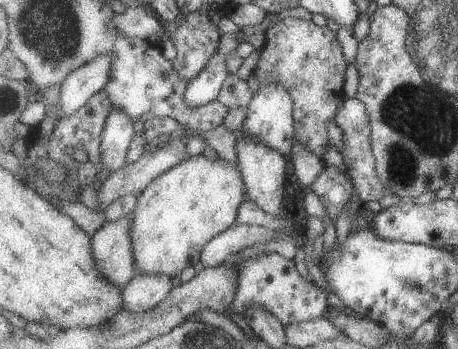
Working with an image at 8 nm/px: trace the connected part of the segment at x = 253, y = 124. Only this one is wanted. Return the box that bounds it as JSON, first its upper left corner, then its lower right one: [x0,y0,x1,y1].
[241,83,297,157]

